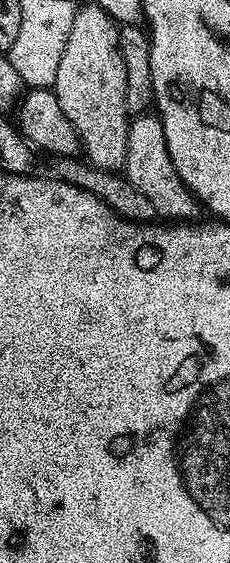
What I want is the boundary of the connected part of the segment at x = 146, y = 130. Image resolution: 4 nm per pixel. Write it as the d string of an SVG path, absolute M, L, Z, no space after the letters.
M154 114L137 115L130 121L128 146L125 148L124 177L141 194L148 197L159 217L174 222L190 222L202 210L197 198L180 180L168 154L163 124Z

